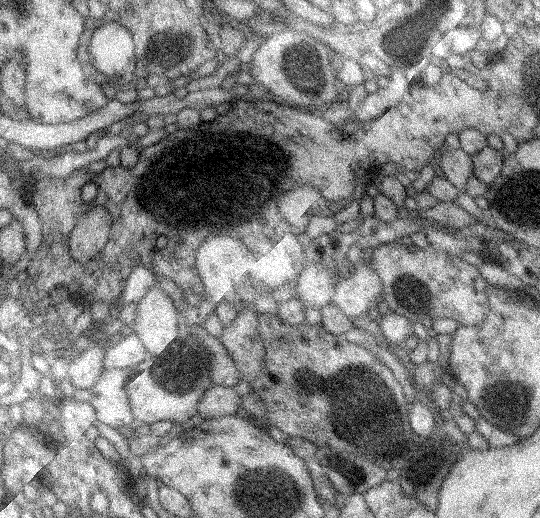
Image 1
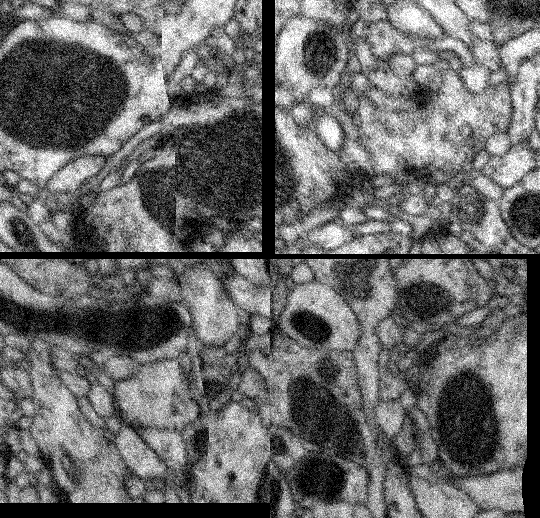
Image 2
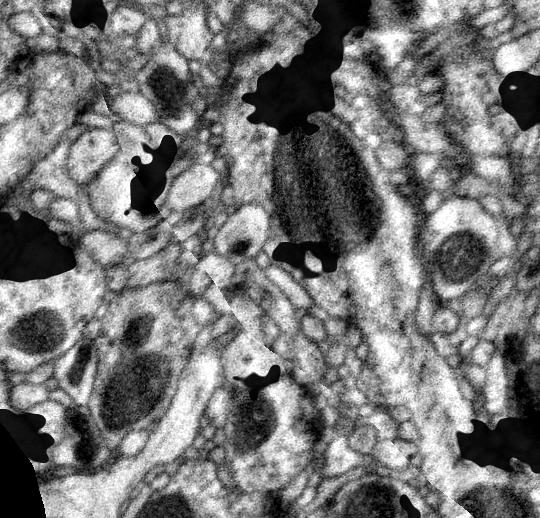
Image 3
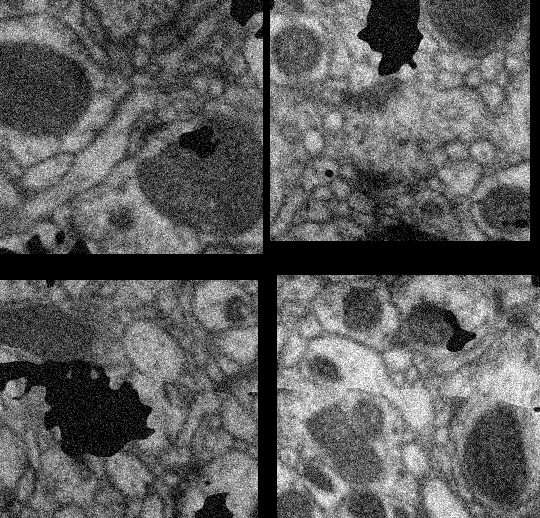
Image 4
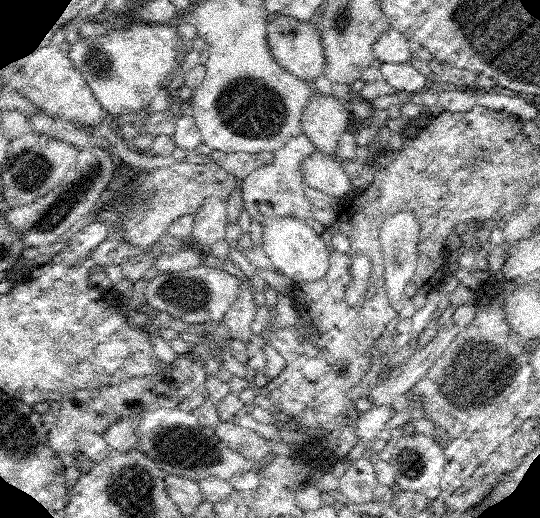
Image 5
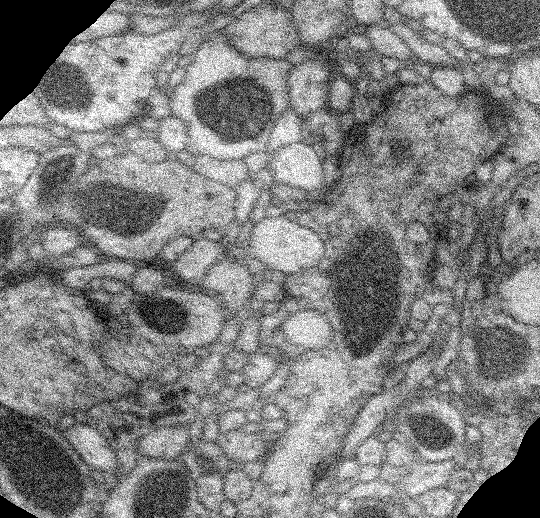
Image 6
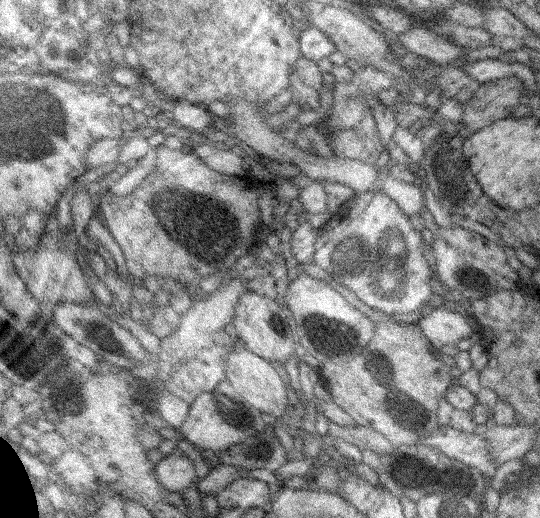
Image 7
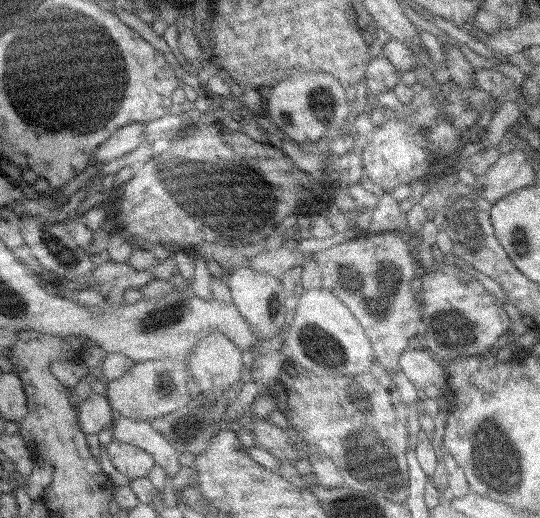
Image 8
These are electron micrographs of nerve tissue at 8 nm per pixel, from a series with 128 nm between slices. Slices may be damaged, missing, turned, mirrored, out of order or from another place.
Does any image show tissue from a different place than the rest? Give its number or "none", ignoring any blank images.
none

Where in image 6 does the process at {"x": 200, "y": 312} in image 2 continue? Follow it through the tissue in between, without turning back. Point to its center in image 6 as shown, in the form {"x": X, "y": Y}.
{"x": 298, "y": 164}

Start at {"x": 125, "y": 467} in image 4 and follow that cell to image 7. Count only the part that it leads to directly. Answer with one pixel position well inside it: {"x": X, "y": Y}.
{"x": 243, "y": 492}

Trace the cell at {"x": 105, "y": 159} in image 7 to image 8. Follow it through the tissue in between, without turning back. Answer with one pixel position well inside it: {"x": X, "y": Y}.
{"x": 126, "y": 141}

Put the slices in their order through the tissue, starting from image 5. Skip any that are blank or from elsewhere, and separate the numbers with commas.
5, 6, 1, 3, 4, 2, 8, 7

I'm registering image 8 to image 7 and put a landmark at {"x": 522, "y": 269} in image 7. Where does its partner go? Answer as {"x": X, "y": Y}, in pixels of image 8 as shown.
{"x": 519, "y": 340}

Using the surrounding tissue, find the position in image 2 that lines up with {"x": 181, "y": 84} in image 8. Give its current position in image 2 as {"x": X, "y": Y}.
{"x": 194, "y": 50}

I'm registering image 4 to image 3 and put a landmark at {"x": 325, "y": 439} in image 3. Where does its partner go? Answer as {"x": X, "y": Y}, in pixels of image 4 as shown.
{"x": 419, "y": 235}

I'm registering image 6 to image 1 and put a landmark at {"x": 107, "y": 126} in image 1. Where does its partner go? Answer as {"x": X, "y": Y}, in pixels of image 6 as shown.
{"x": 472, "y": 235}

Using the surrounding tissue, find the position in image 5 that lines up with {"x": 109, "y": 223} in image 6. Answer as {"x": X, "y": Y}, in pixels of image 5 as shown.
{"x": 121, "y": 216}

